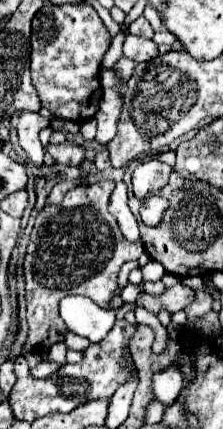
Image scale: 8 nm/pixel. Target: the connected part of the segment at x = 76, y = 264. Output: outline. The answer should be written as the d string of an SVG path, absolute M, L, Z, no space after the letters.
M101 179L93 185L75 187L65 195L63 205L53 207L47 205L35 219L35 227L31 233L31 243L25 255L25 289L27 289L27 321L29 321L29 339L25 351L35 349L49 349L53 343L59 343L67 335L67 327L59 317L59 301L67 295L83 295L93 299L99 307L111 309L111 299L119 295L117 273L119 267L129 259L139 259L145 249L141 241L127 241L117 225L117 219L107 211L109 197L113 193L115 181Z

